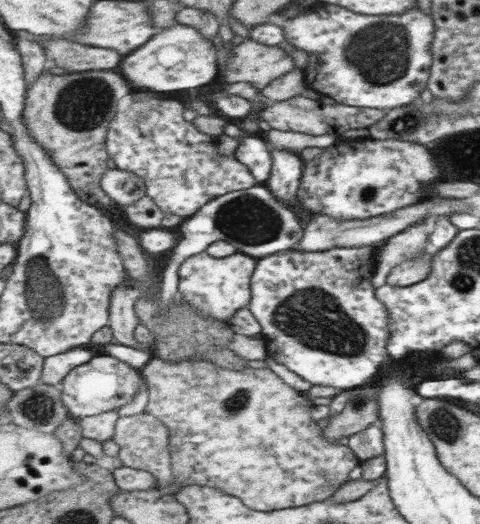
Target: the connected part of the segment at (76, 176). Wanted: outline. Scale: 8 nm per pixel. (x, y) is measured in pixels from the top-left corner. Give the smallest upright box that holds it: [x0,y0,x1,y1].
[24,67,134,205]

